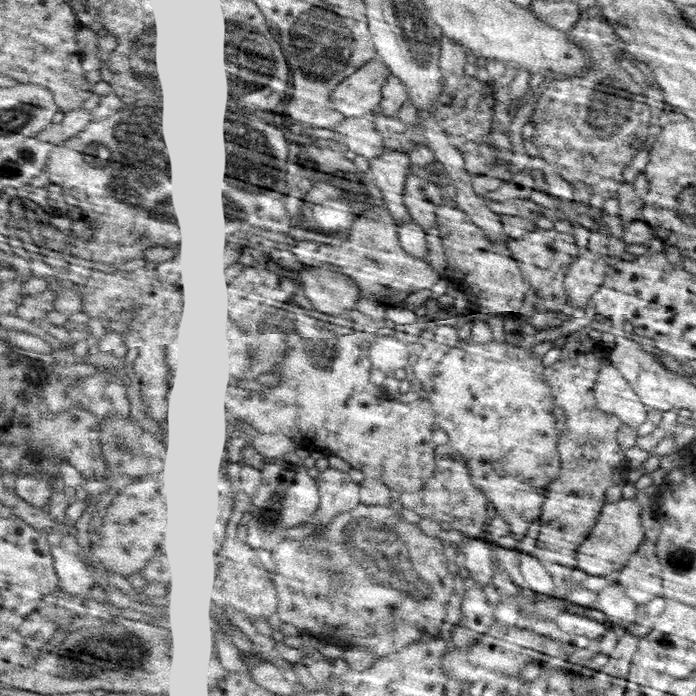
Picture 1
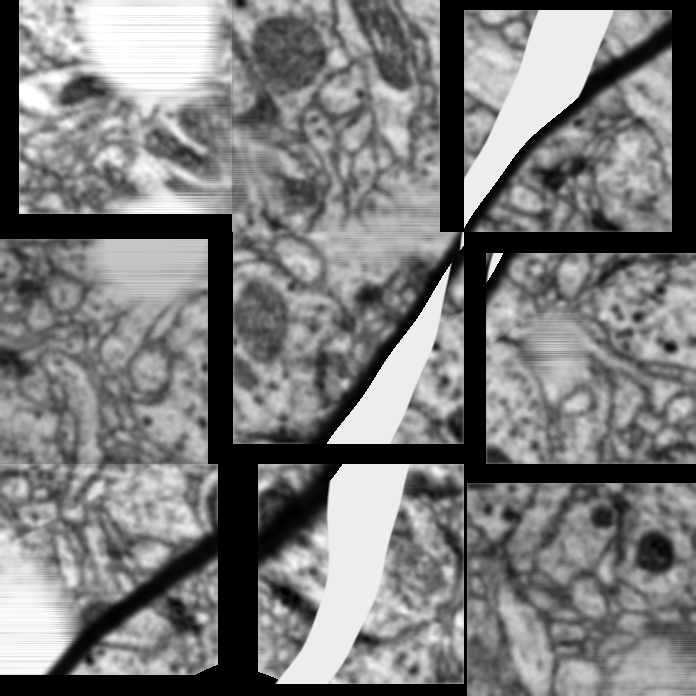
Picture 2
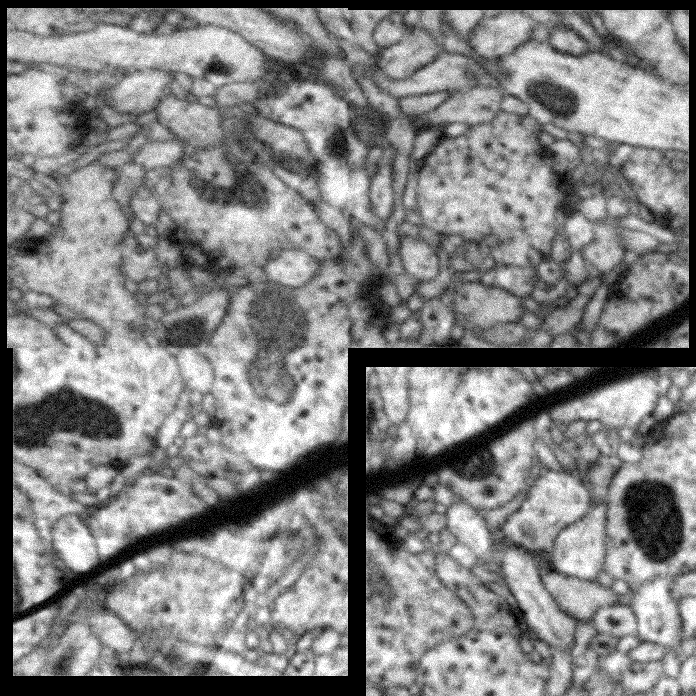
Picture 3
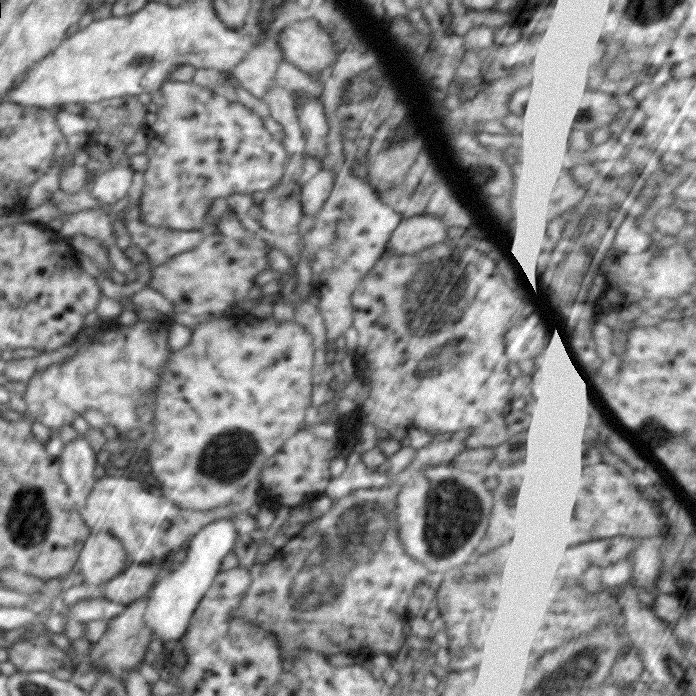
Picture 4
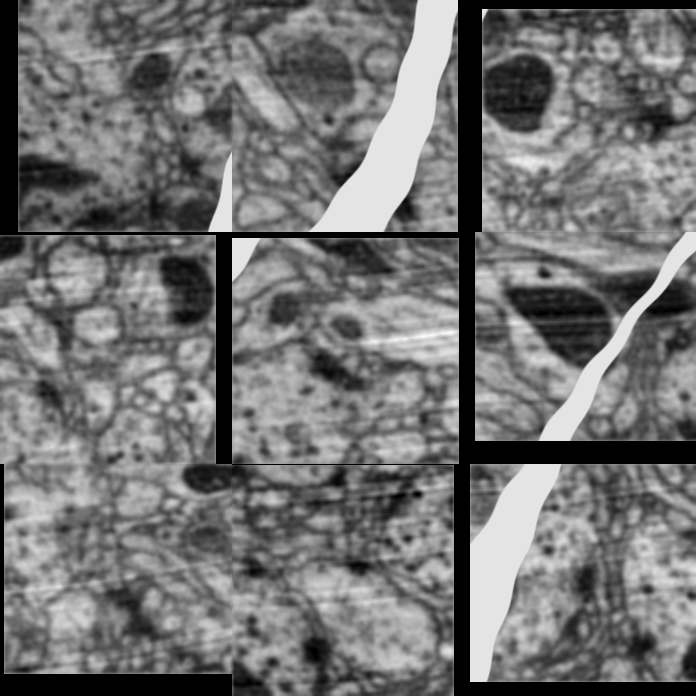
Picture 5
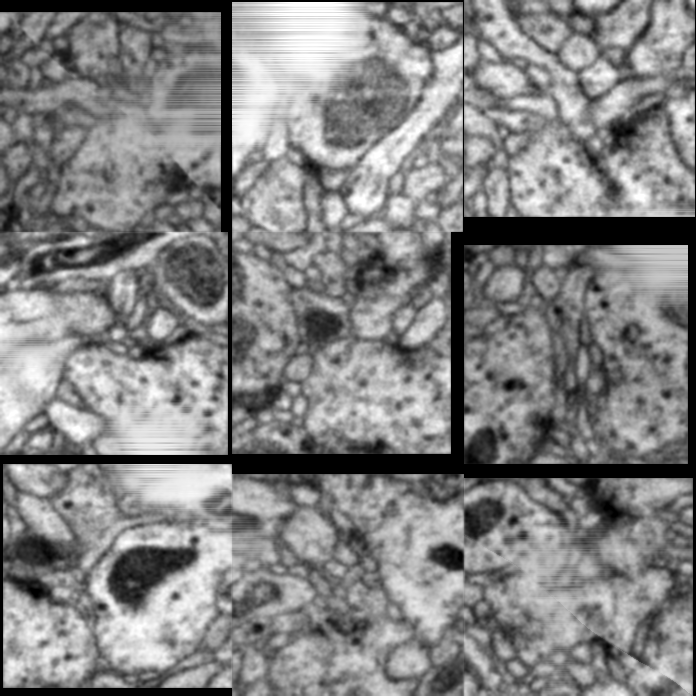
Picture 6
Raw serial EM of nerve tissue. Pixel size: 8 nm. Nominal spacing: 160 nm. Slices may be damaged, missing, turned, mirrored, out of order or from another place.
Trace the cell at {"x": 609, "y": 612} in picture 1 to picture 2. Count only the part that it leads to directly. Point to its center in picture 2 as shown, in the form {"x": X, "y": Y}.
{"x": 587, "y": 597}

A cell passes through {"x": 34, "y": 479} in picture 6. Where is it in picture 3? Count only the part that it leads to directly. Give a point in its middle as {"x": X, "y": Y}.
{"x": 420, "y": 50}

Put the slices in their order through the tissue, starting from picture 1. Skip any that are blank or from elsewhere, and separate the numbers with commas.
1, 2, 4, 3, 5, 6

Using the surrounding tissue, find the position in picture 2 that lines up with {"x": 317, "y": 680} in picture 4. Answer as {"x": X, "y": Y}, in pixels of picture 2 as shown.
{"x": 416, "y": 669}

